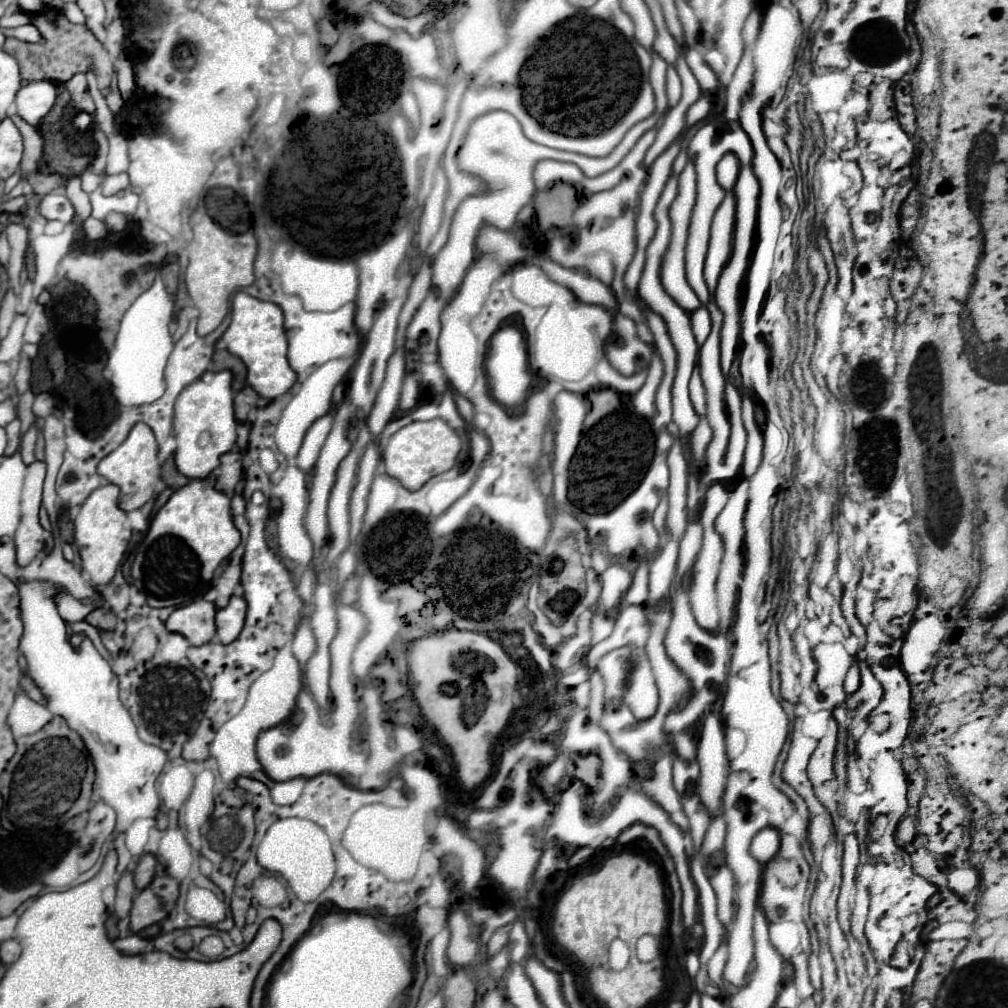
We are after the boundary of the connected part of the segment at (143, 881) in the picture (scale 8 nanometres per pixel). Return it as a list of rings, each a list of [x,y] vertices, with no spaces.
[[[143,855],[141,859],[139,859],[139,863],[137,863],[137,867],[135,867],[135,871],[133,871],[133,877],[135,877],[135,887],[141,891],[141,889],[145,889],[151,881],[153,881],[153,877],[155,877],[155,873],[157,873],[157,859],[155,859],[155,855]]]

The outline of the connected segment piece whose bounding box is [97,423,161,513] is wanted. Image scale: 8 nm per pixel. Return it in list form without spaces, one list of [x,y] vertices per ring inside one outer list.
[[[137,423],[131,429],[129,437],[113,453],[109,453],[107,457],[103,457],[99,461],[97,471],[109,483],[113,483],[121,489],[121,495],[119,495],[121,509],[125,509],[129,513],[133,509],[143,507],[153,497],[155,485],[161,479],[161,465],[159,465],[159,459],[157,459],[157,441],[155,441],[151,427],[145,425],[145,423]]]

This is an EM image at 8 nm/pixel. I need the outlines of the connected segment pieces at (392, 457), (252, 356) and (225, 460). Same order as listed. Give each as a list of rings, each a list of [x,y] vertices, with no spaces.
[[[433,419],[433,421],[413,421],[399,429],[383,449],[383,461],[387,467],[387,473],[399,483],[409,489],[417,491],[421,489],[431,477],[449,471],[455,465],[455,459],[461,451],[461,439],[459,435],[443,421],[443,419]]]
[[[243,291],[233,297],[231,325],[223,333],[227,349],[241,357],[247,367],[247,383],[267,399],[275,399],[287,393],[297,381],[297,373],[287,363],[287,337],[283,327],[283,311],[279,305],[255,299]]]
[[[229,451],[221,457],[221,465],[219,465],[219,475],[217,475],[217,483],[215,487],[221,489],[227,495],[235,493],[237,483],[243,477],[243,463],[241,463],[241,453],[239,451]]]

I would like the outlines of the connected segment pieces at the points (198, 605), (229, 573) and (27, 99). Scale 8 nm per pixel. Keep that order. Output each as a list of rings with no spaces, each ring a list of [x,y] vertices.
[[[197,599],[179,607],[167,619],[167,629],[183,635],[189,645],[205,645],[215,635],[215,605]]]
[[[237,565],[225,567],[225,571],[221,573],[221,577],[215,583],[215,589],[219,593],[219,597],[215,601],[217,607],[225,607],[229,603],[229,597],[233,595],[233,589],[239,583],[239,577],[241,577],[241,567],[237,567]]]
[[[31,81],[19,89],[15,105],[17,113],[31,125],[37,125],[55,103],[55,83],[51,81]]]

